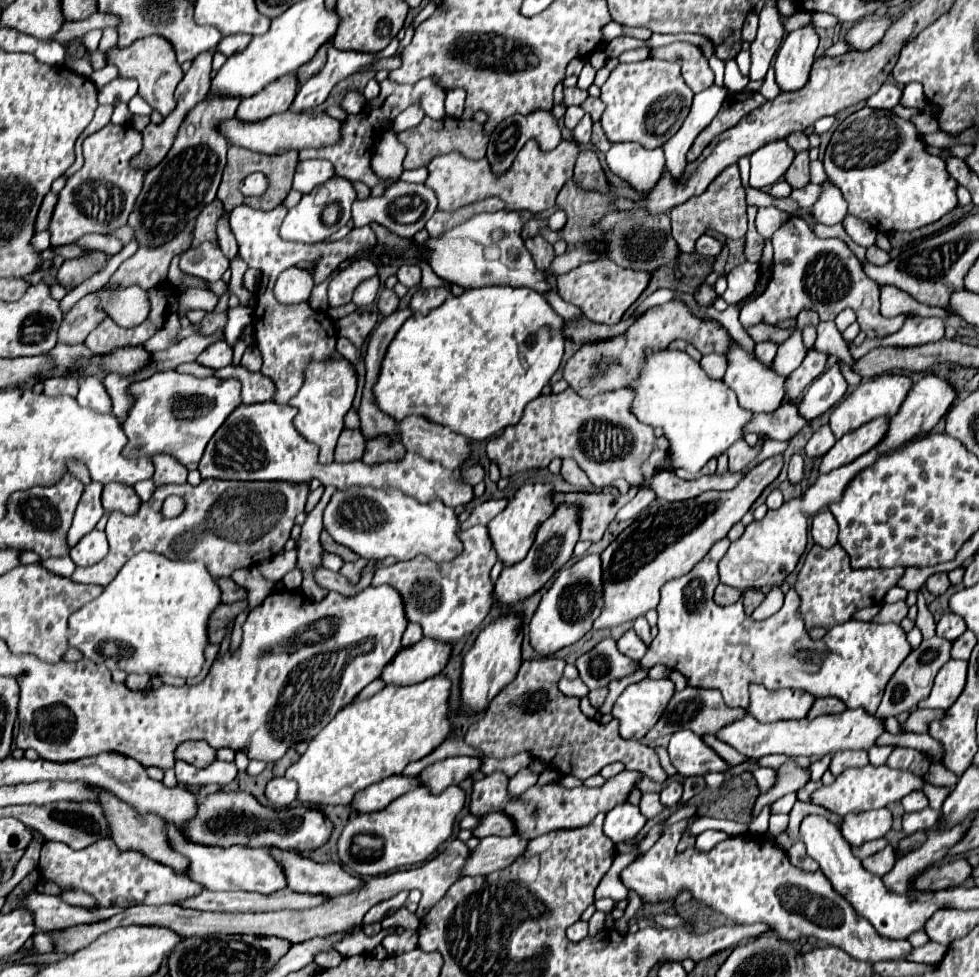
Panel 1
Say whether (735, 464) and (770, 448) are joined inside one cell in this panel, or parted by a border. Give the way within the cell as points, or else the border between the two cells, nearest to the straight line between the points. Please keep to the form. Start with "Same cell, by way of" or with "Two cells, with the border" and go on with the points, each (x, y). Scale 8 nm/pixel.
Two cells, with the border (748, 468), (748, 465), (757, 457), (757, 454), (761, 453), (766, 437)

